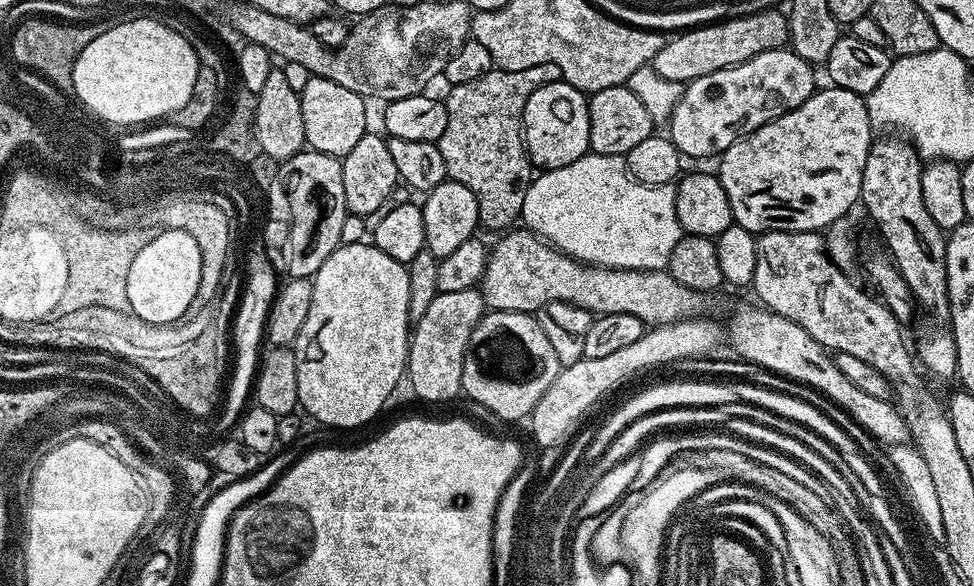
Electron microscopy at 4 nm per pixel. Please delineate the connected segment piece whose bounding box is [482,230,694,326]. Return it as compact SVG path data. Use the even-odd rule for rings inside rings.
M512 230L496 249L491 249L484 265L482 277L482 295L489 309L498 312L539 313L545 304L555 300L565 300L568 304L577 304L593 314L615 314L624 312L628 316L637 316L645 325L659 326L675 324L687 317L692 308L693 289L685 287L664 270L621 270L619 268L597 268L583 262L577 262L571 256L557 250L531 231Z

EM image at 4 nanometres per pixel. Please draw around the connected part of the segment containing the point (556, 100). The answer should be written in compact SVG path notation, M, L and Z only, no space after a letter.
M564 79L538 86L530 98L526 98L524 111L524 147L528 159L540 170L558 170L578 162L590 149L590 110L588 96L570 86Z

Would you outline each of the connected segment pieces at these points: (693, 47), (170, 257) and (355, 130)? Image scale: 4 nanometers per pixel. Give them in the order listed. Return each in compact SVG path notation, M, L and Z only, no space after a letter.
M764 8L749 16L729 16L715 24L701 24L699 28L689 28L673 36L676 36L673 40L672 37L665 39L662 50L658 50L650 66L658 74L662 74L662 78L670 78L670 82L684 86L689 80L714 74L714 70L726 70L766 50L785 47L788 44L788 18L783 11L775 12L772 8Z
M181 229L160 230L153 240L139 245L131 253L126 265L128 277L124 293L131 308L131 315L147 324L172 324L188 307L193 307L196 292L200 289L200 271L204 259L200 253L201 243Z
M309 75L306 86L299 94L304 142L311 151L343 158L354 150L354 146L358 146L358 141L369 131L365 97L354 94L354 90L346 90L346 86L338 86L338 82L330 78Z

